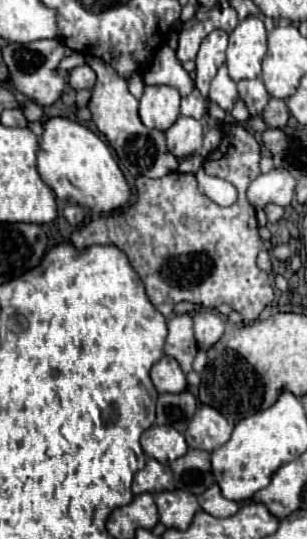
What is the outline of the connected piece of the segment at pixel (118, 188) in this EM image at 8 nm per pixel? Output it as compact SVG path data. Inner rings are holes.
M54 117L46 121L38 151L38 173L58 199L78 203L98 213L112 213L130 201L130 185L124 179L108 145L78 121Z

